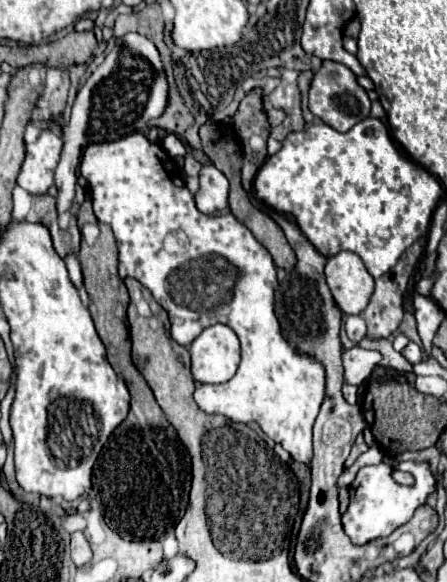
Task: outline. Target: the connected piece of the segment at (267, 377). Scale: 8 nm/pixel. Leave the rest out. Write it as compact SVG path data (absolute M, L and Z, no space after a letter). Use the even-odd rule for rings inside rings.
M129 134L113 142L89 144L83 150L79 170L89 182L97 220L113 228L119 248L119 276L139 280L167 310L173 340L181 346L191 346L205 328L217 322L229 324L241 340L243 356L237 374L217 386L197 384L197 406L207 414L221 414L233 422L257 422L271 440L281 444L293 456L293 460L309 466L313 460L311 430L325 400L325 366L307 354L299 354L281 334L281 326L275 316L275 290L279 286L277 268L267 248L257 242L247 226L243 226L233 214L201 214L195 206L195 196L187 190L173 158L165 154L159 144L149 142L143 134ZM173 230L183 230L191 242L189 250L181 256L171 256L163 250L163 238Z

